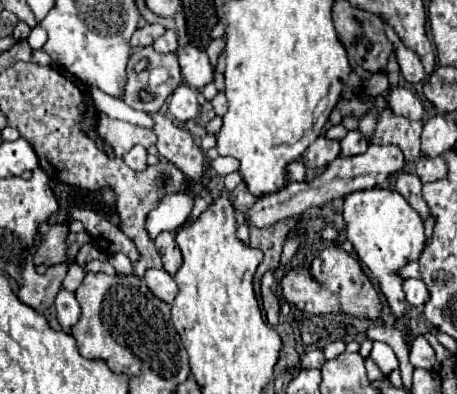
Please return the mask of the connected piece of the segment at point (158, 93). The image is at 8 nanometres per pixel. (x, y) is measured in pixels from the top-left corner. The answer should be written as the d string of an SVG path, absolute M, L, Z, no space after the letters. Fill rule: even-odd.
M141 47L131 55L131 59L127 63L127 81L125 81L125 89L123 89L121 99L133 109L141 109L145 113L157 113L161 109L161 105L165 103L165 99L173 93L173 89L179 83L181 83L181 71L179 71L177 57L173 53L163 55L163 53L157 53L153 47ZM143 59L147 61L145 69L135 71L135 65Z

